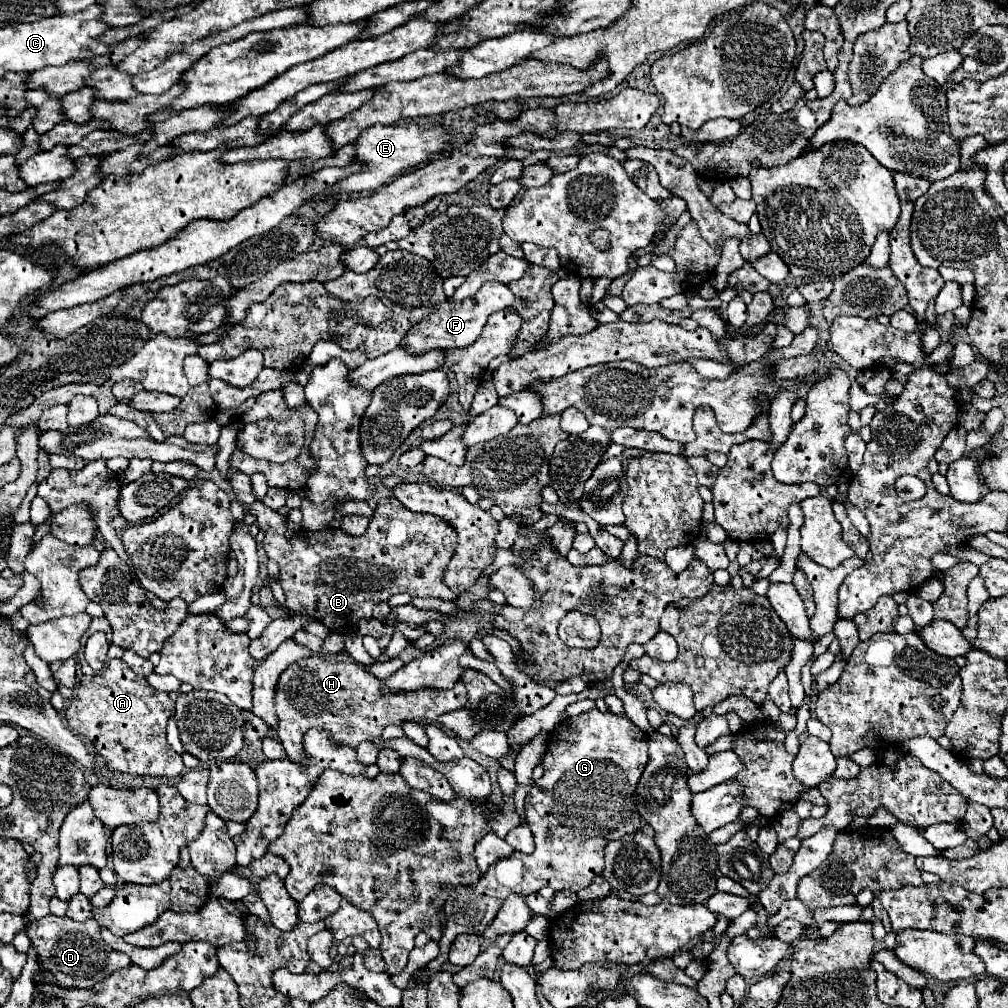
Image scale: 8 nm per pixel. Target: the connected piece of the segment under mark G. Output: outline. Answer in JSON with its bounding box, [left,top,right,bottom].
[429,709,647,969]

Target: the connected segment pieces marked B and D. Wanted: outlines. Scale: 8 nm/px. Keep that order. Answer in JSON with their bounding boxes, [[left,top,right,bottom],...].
[[249,499,457,633],[27,915,133,989]]

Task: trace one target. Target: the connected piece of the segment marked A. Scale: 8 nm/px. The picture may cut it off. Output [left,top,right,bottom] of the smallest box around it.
[67,659,183,777]

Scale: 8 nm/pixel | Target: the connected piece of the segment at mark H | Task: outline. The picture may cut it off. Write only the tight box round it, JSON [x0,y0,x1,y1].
[275,655,467,763]

